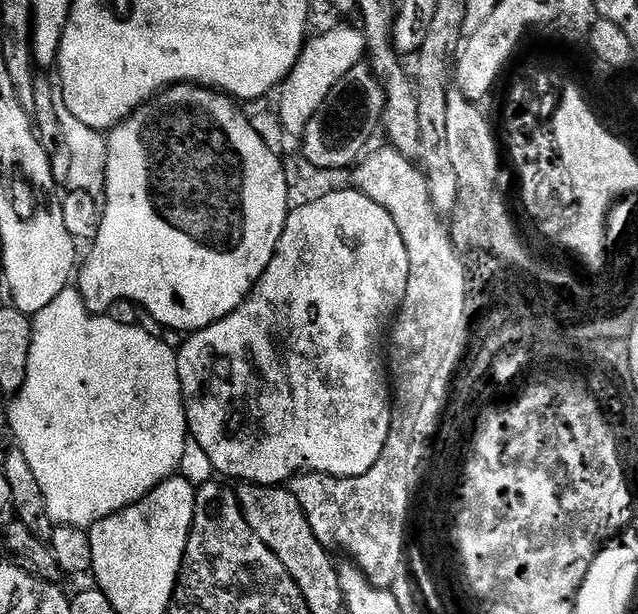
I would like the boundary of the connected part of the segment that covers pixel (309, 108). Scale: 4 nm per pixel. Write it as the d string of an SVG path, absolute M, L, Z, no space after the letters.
M335 26L327 33L320 33L307 39L296 66L281 85L282 97L278 100L278 116L282 119L282 128L288 135L300 138L306 133L306 127L325 104L328 94L357 64L363 63L366 56L366 40L362 37L361 27L342 28Z

